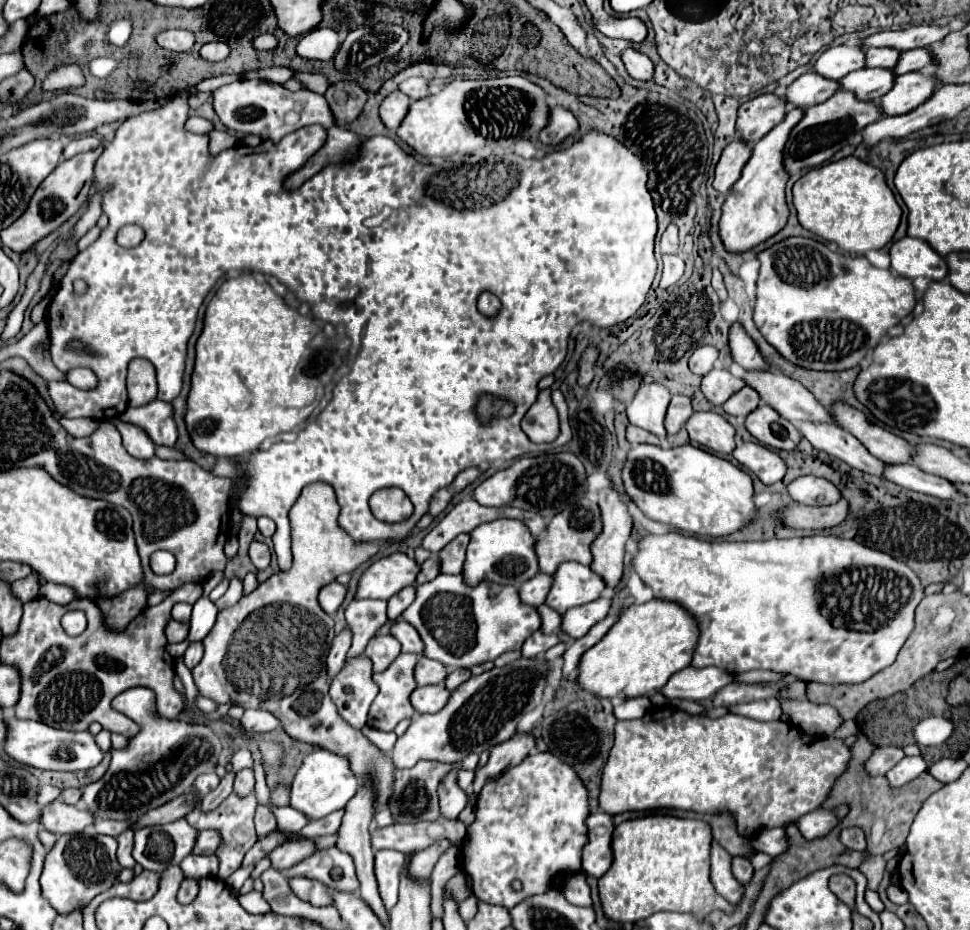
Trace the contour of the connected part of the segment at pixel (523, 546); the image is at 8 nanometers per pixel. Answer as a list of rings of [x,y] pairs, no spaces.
[[[495,519],[483,525],[477,525],[471,531],[471,541],[467,547],[467,559],[463,577],[469,581],[469,585],[481,583],[481,579],[497,581],[505,585],[521,587],[525,581],[535,577],[539,573],[537,555],[535,555],[535,537],[527,529],[527,525],[519,519]]]

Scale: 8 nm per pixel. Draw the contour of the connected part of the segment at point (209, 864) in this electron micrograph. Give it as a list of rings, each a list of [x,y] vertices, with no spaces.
[[[189,855],[185,857],[185,861],[181,863],[181,869],[185,873],[185,877],[215,877],[217,875],[217,857],[209,855],[209,857],[201,857],[201,855]]]

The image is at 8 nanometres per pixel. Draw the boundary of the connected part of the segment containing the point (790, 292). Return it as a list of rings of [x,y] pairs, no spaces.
[[[789,237],[761,251],[759,261],[761,271],[757,279],[757,305],[753,315],[755,325],[787,361],[805,369],[845,371],[857,367],[859,361],[877,347],[881,337],[885,337],[887,331],[915,307],[915,287],[911,279],[889,269],[877,269],[865,257],[833,253],[827,245],[815,239]]]

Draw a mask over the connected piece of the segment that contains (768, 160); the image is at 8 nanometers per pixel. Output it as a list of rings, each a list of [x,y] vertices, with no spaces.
[[[789,109],[783,121],[753,145],[751,157],[745,163],[741,177],[731,187],[721,207],[723,213],[719,219],[719,237],[729,253],[751,251],[753,247],[765,243],[769,237],[777,235],[787,225],[789,207],[785,201],[785,185],[789,175],[785,175],[785,169],[781,167],[781,149],[785,145],[785,137],[789,137],[789,129],[797,125],[799,117],[803,117],[803,113]]]

